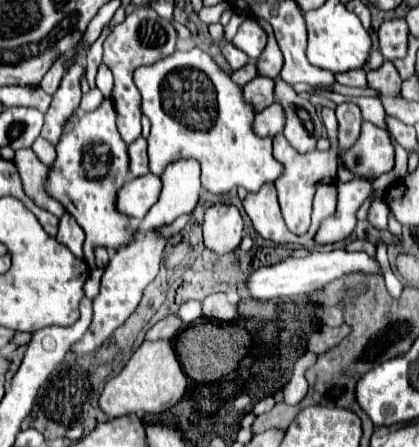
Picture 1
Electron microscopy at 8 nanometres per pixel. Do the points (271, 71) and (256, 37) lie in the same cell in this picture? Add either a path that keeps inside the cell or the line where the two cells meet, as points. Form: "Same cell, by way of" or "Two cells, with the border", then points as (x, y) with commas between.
Two cells, with the border (255, 61), (262, 55), (267, 44), (267, 33), (257, 20)

